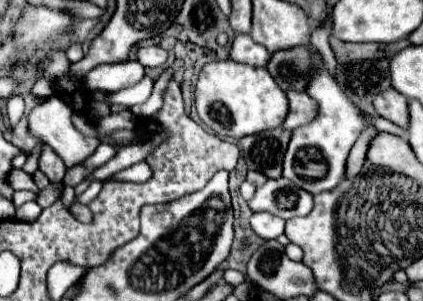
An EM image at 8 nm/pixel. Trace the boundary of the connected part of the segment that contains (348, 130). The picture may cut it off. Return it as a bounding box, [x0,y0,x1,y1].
[283,60,406,194]

